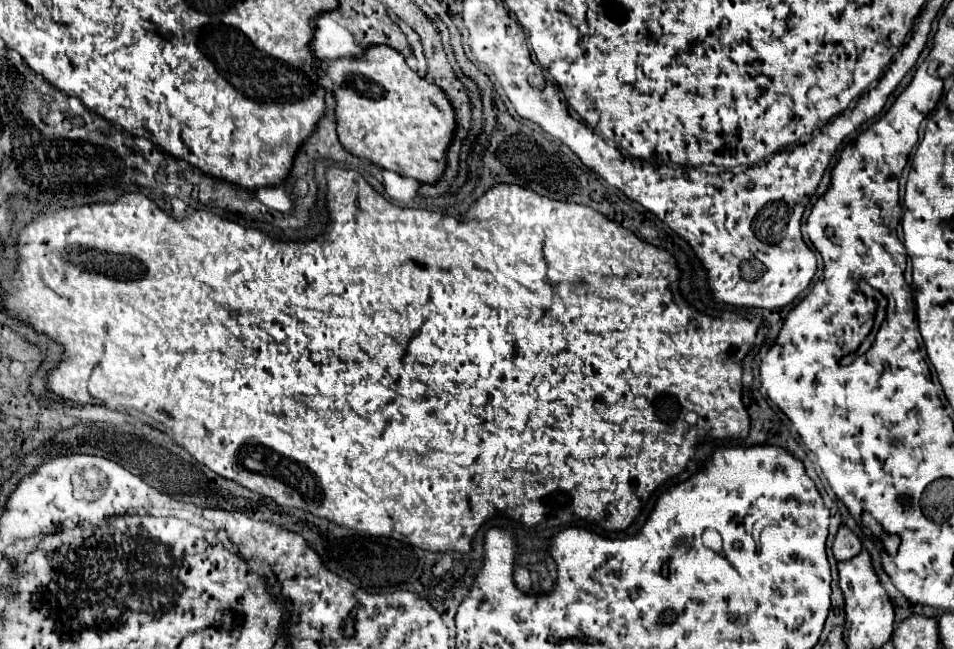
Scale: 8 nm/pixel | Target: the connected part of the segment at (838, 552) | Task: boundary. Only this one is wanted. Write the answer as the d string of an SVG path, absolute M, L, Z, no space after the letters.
M840 526L832 550L834 550L836 560L848 560L862 550L862 542L860 542L858 534L852 532L848 526Z

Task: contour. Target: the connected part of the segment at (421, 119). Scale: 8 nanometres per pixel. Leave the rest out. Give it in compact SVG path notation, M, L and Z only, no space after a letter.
M374 46L364 52L362 58L346 60L338 58L328 62L328 76L340 86L336 94L338 138L342 146L354 156L368 158L384 170L392 170L400 176L414 178L422 184L436 184L446 170L446 154L456 136L456 118L450 100L438 86L420 76L406 64L406 58L388 46Z

